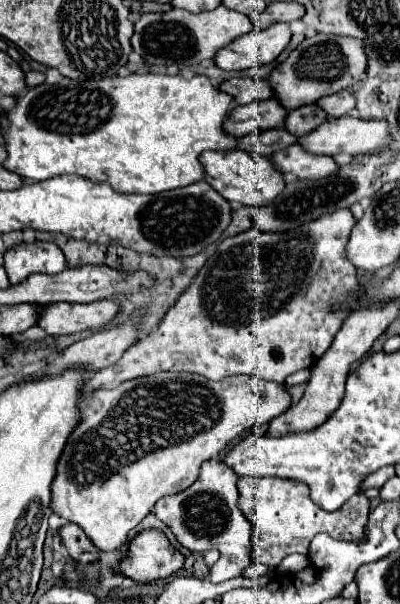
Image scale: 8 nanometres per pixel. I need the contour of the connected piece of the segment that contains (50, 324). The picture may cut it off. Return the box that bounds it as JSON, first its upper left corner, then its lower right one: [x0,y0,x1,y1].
[39,300,119,336]

